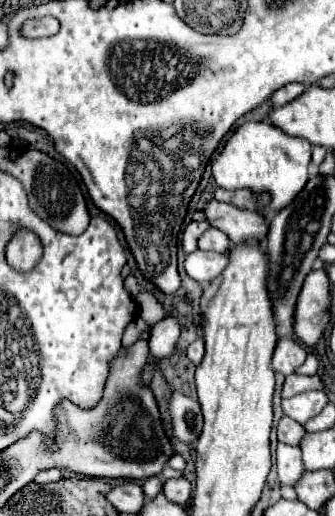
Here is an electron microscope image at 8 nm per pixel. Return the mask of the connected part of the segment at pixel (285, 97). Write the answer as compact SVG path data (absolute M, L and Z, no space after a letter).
M291 83L291 85L281 87L277 93L273 93L271 101L273 101L275 107L281 107L281 105L285 105L285 103L297 99L303 91L305 91L305 85L301 85L301 83Z

